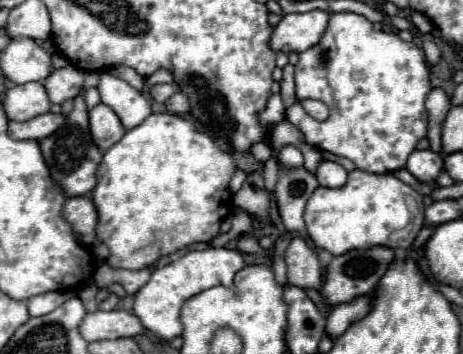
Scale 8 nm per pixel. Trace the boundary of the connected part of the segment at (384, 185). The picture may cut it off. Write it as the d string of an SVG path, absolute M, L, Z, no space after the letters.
M353 170L349 172L347 184L341 188L315 188L307 200L303 218L315 246L331 252L333 256L373 246L387 246L401 254L409 250L417 232L425 224L423 212L425 206L421 202L421 194L397 176Z

